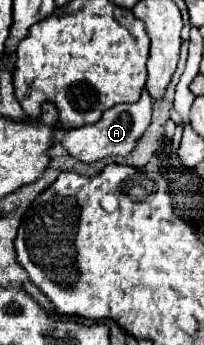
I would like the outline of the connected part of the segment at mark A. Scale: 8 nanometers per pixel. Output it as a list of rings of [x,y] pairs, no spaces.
[[[147,91],[141,93],[141,99],[137,103],[121,103],[115,105],[111,109],[107,109],[107,113],[103,113],[103,117],[93,123],[93,125],[83,125],[77,129],[67,131],[67,135],[63,137],[63,147],[67,149],[67,153],[83,163],[95,163],[101,161],[105,157],[113,157],[113,155],[129,155],[137,141],[141,139],[141,135],[145,133],[145,129],[151,123],[151,97]]]

